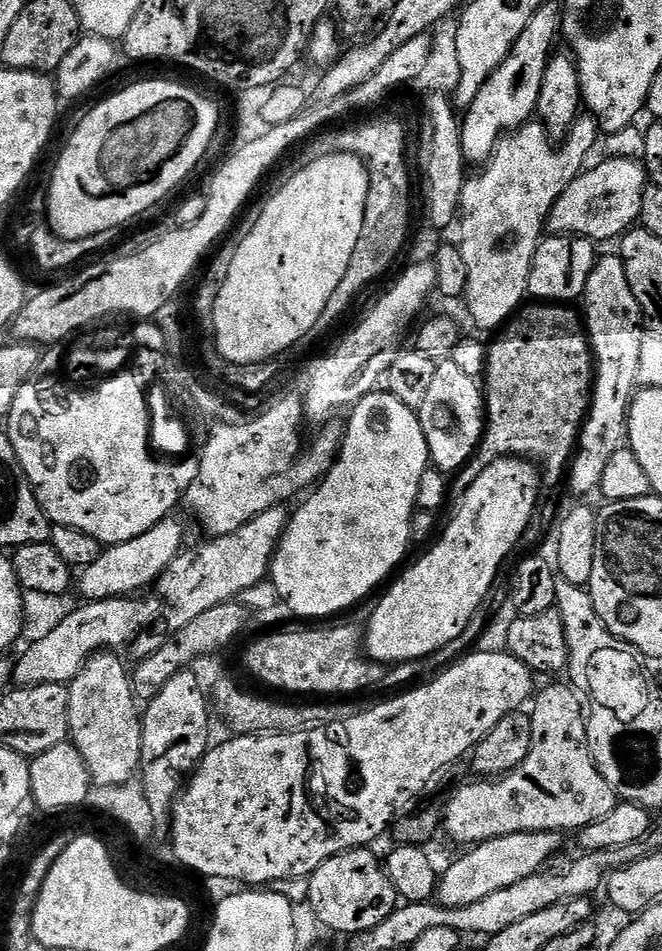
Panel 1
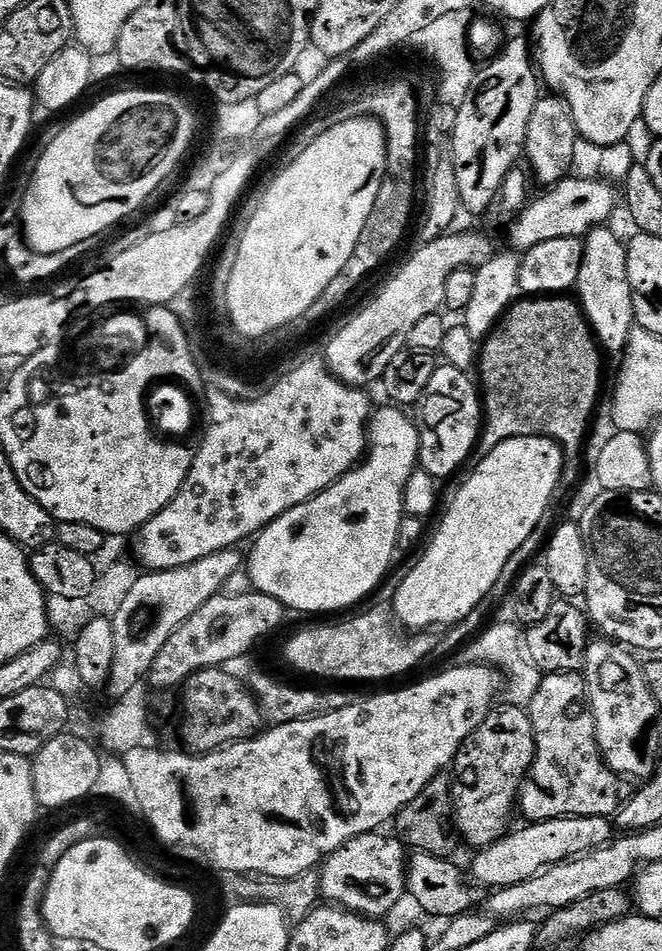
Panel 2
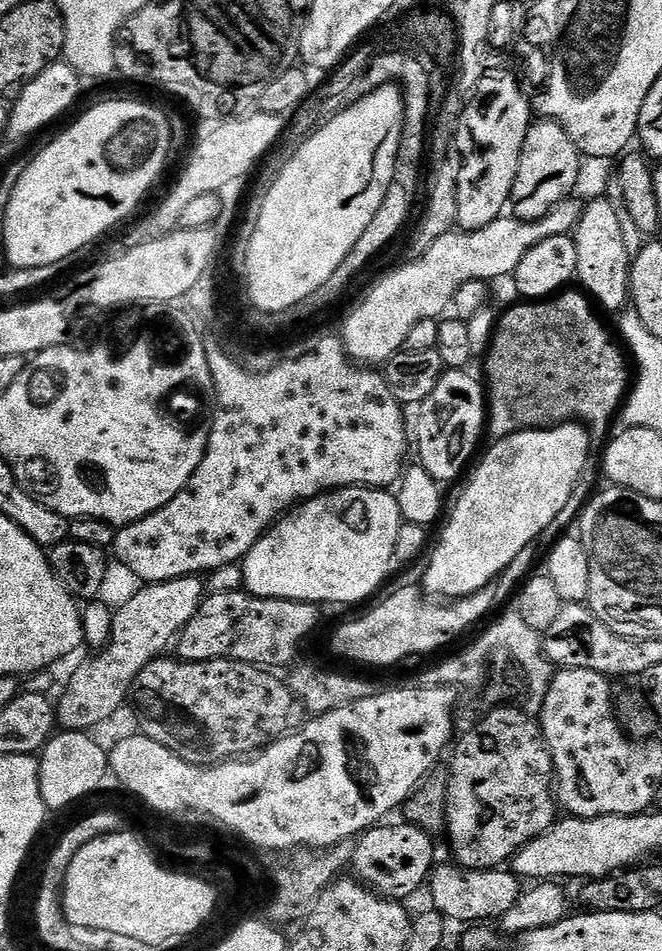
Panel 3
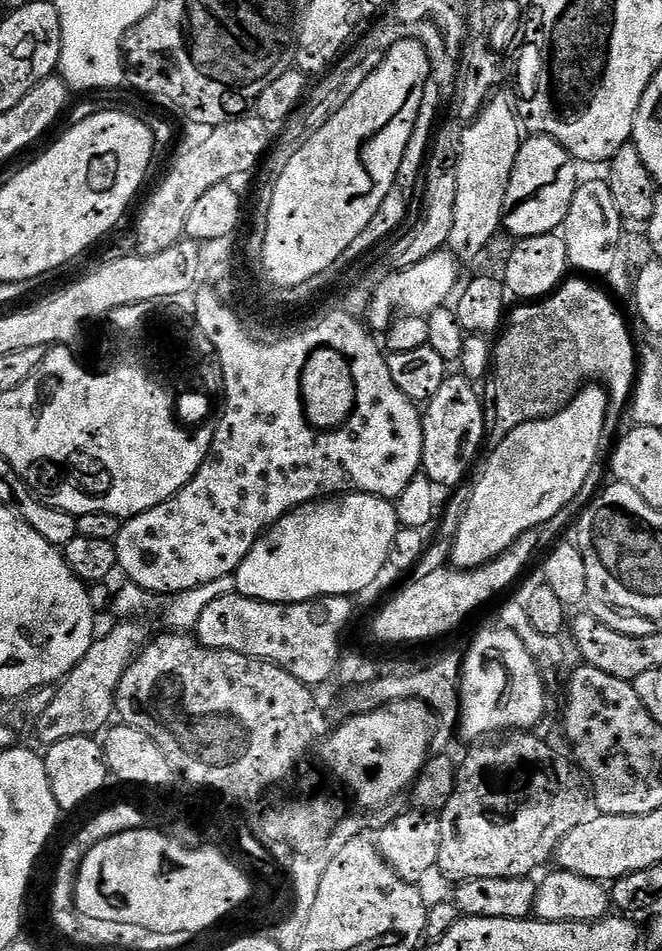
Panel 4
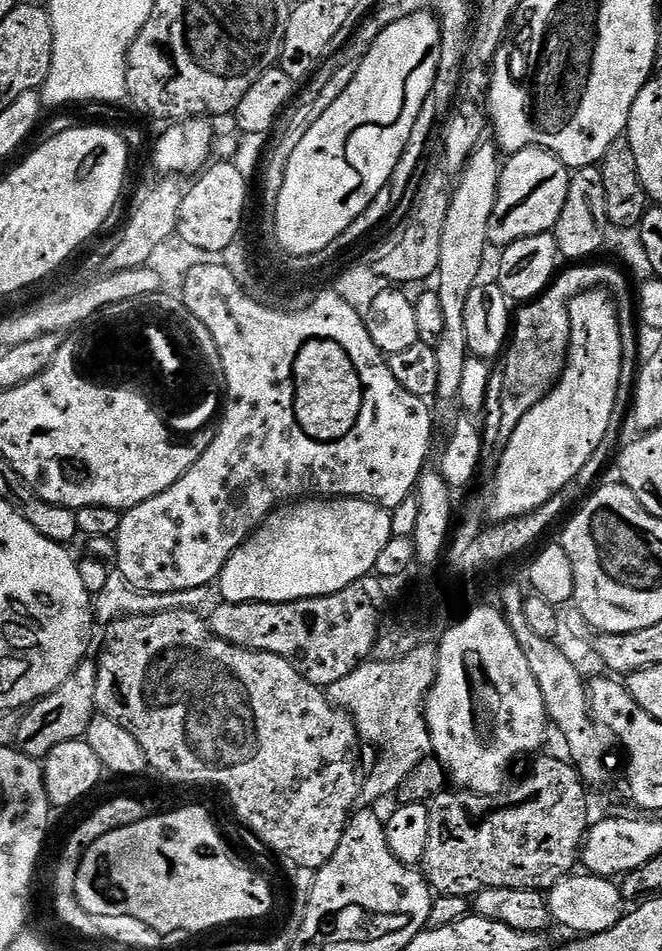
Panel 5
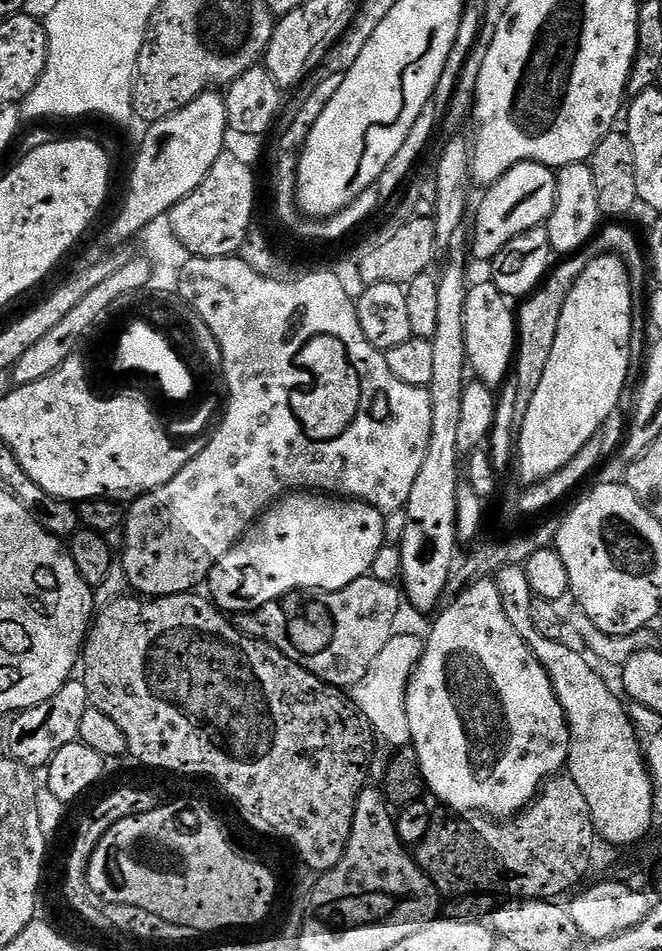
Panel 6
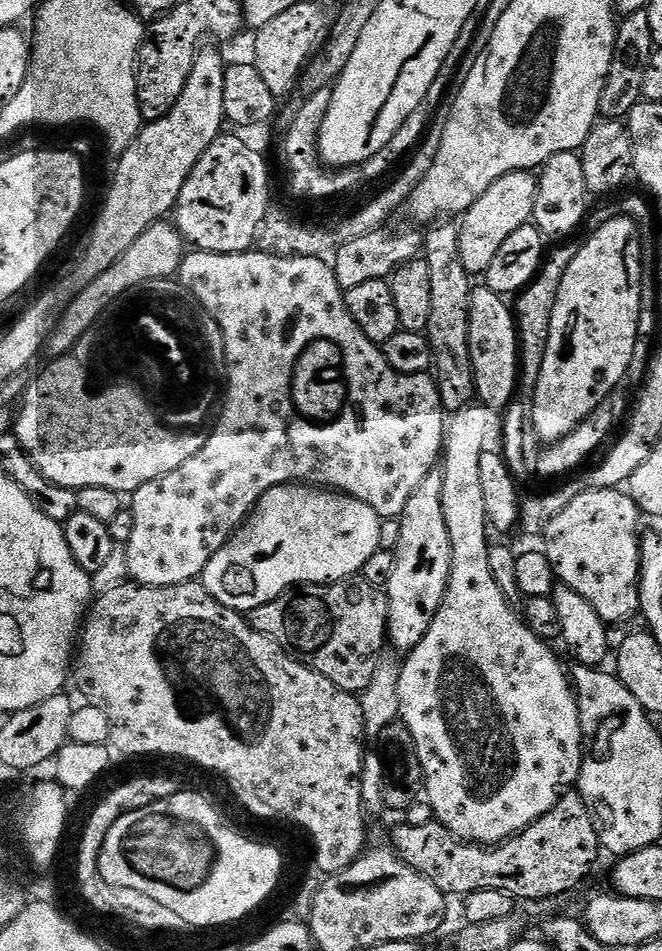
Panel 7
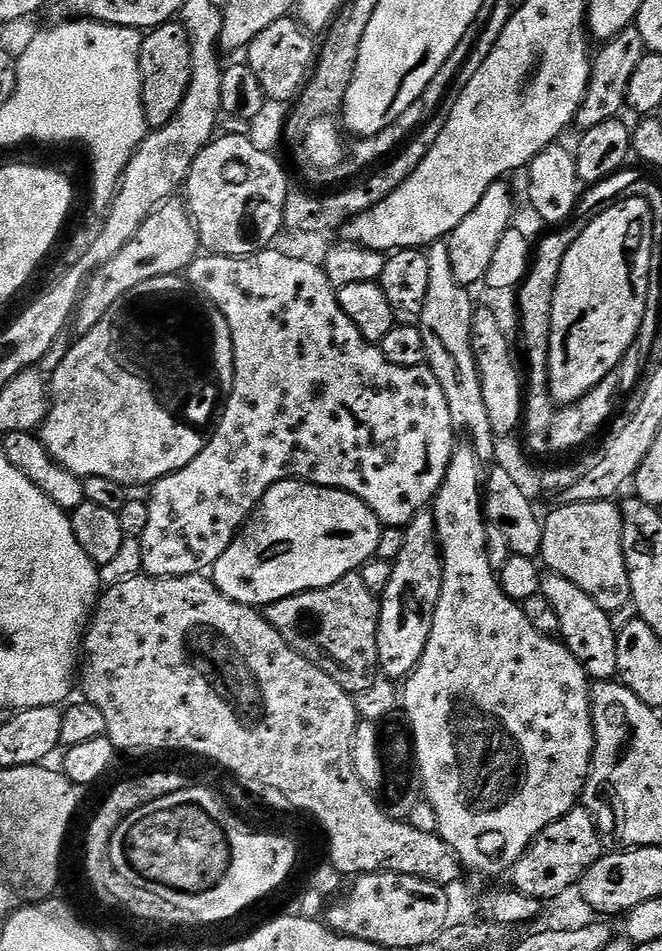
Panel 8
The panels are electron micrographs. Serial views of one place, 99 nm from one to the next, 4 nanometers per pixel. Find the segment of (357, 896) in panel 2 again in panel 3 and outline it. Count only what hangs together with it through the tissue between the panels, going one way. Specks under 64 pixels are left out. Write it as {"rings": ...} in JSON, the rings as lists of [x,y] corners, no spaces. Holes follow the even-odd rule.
{"rings":[[[407,822],[399,823],[385,823],[383,826],[369,828],[363,833],[355,841],[350,871],[352,870],[351,875],[369,892],[375,892],[386,900],[404,902],[407,901],[407,896],[412,896],[420,887],[425,887],[434,868],[433,837],[418,826]]]}

